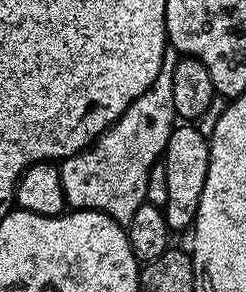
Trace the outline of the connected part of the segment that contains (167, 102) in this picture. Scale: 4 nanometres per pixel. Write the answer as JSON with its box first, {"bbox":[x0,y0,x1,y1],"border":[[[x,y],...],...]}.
{"bbox":[58,49,179,224],"border":[[[168,49],[163,57],[161,72],[157,72],[157,80],[125,112],[111,125],[101,137],[96,138],[93,145],[87,147],[72,158],[64,158],[58,163],[61,172],[61,188],[65,188],[65,200],[71,210],[96,210],[109,216],[114,222],[125,224],[133,220],[137,208],[147,200],[149,188],[149,172],[155,163],[162,159],[167,151],[169,136],[175,131],[177,119],[173,108],[173,68],[179,63],[178,50]]]}

